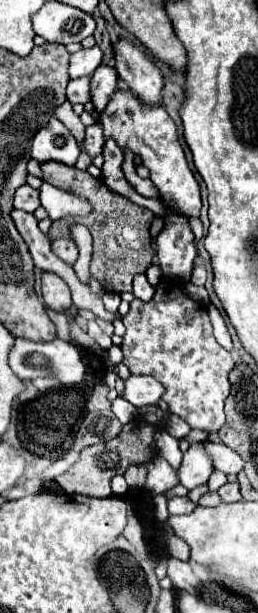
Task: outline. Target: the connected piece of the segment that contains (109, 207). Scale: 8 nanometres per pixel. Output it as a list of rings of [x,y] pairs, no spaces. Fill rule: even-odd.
[[[47,161],[41,165],[43,181],[79,195],[91,203],[91,213],[87,217],[67,217],[61,221],[77,221],[89,227],[93,235],[93,259],[91,259],[91,277],[95,277],[105,291],[123,293],[131,291],[131,281],[137,273],[145,273],[153,261],[155,249],[151,245],[149,227],[153,221],[153,213],[145,207],[131,203],[129,199],[111,193],[101,179],[93,179],[87,171],[79,171],[77,167],[69,167],[57,161]]]

